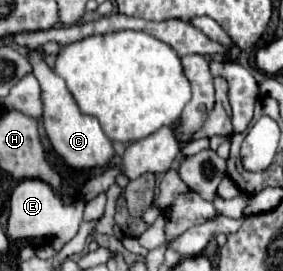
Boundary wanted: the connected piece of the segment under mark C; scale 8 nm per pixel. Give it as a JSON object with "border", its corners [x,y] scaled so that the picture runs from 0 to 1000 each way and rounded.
{"border":[[[141,185],[106,192],[106,229],[120,251],[120,280],[148,317],[148,376],[155,376],[155,480],[191,539],[191,561],[261,627],[332,627],[375,620],[403,583],[403,539],[360,487],[353,450],[332,428],[290,428],[254,347],[240,339],[226,295],[191,273],[191,258],[155,229]]]}

